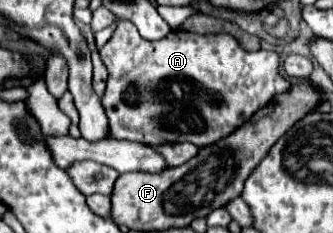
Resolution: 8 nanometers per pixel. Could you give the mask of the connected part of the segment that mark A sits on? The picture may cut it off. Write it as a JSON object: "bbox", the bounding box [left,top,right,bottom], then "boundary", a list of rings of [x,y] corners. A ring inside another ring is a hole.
{"bbox":[99,21,291,147],"boundary":[[[117,21],[113,37],[101,47],[99,55],[109,71],[107,89],[101,103],[109,119],[111,135],[115,139],[129,139],[155,147],[181,141],[189,141],[199,147],[213,145],[239,129],[255,111],[267,107],[275,95],[291,89],[291,81],[281,75],[279,55],[275,51],[245,51],[229,33],[197,35],[179,29],[175,33],[171,31],[159,41],[147,41],[139,35],[131,21]]]}

